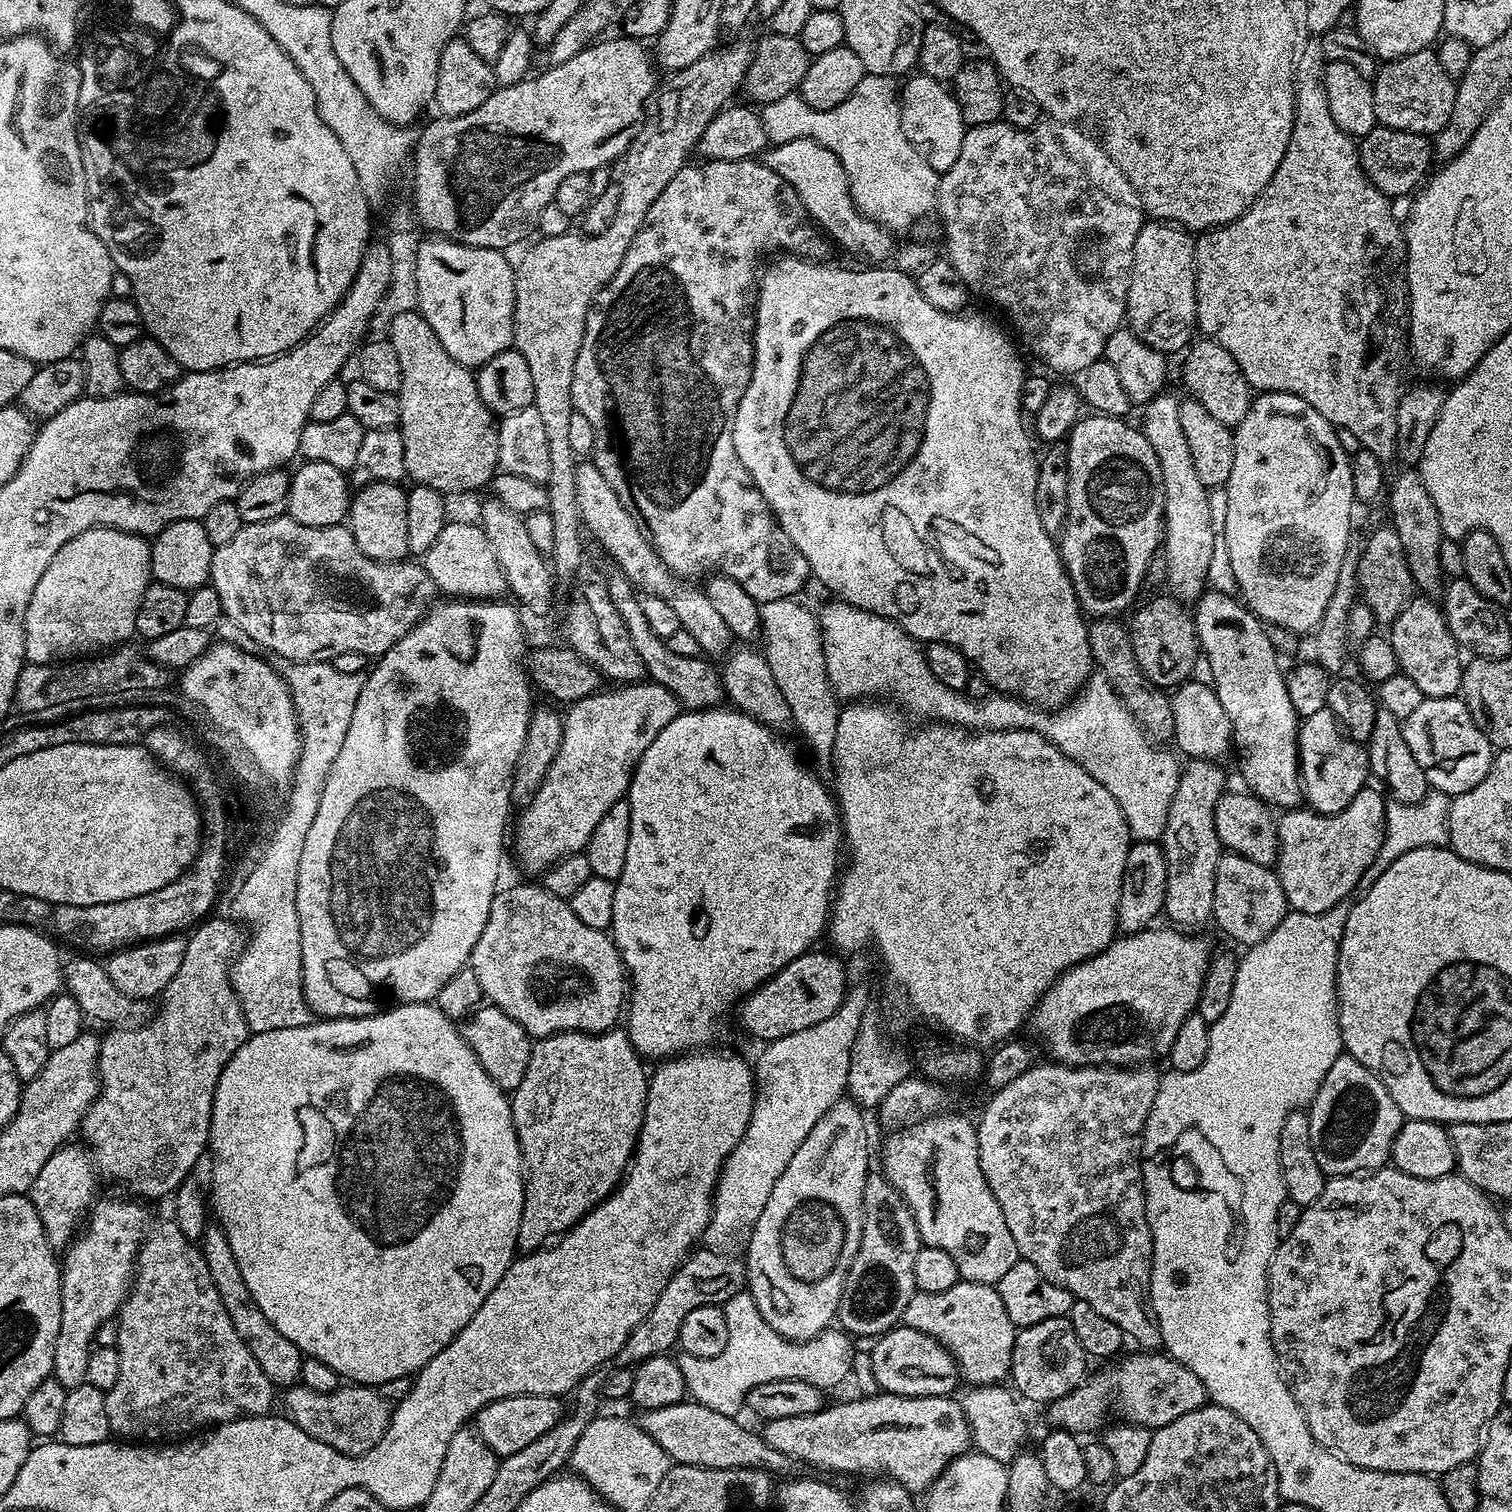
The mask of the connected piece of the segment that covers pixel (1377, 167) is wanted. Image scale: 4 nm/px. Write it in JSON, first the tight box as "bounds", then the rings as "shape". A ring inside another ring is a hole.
{"bounds":[1358,126,1434,198],"shape":[[[1383,126],[1372,128],[1370,134],[1363,136],[1358,151],[1362,170],[1370,178],[1372,185],[1389,198],[1404,196],[1407,192],[1415,193],[1434,164],[1432,140],[1429,137]]]}

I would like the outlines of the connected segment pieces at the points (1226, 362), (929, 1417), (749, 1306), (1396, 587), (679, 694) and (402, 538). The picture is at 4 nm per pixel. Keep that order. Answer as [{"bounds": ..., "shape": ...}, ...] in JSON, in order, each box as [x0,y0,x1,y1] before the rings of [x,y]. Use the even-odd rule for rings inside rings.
[{"bounds":[1184,338,1254,429],"shape":[[[1207,338],[1198,340],[1187,349],[1188,357],[1184,360],[1184,388],[1188,391],[1185,393],[1191,399],[1202,402],[1204,409],[1213,418],[1218,418],[1218,422],[1235,429],[1250,410],[1254,389],[1246,382],[1242,370],[1238,370],[1238,362],[1230,358],[1230,350],[1222,350],[1218,342]]]},{"bounds":[762,1392,972,1494],"shape":[[[880,1392],[875,1395],[864,1396],[861,1400],[848,1400],[845,1404],[829,1403],[822,1410],[818,1410],[814,1414],[801,1414],[799,1418],[774,1418],[763,1425],[762,1435],[770,1446],[774,1446],[774,1450],[781,1451],[782,1454],[791,1457],[794,1462],[800,1463],[801,1460],[802,1463],[809,1464],[812,1468],[825,1468],[828,1472],[872,1472],[868,1474],[879,1473],[876,1471],[879,1468],[884,1468],[883,1475],[887,1479],[898,1482],[906,1491],[913,1494],[923,1493],[936,1481],[942,1470],[948,1468],[950,1461],[969,1451],[972,1435],[968,1429],[966,1414],[964,1413],[964,1408],[960,1405],[959,1399],[952,1396],[895,1396],[889,1392]]]},{"bounds":[677,1290,854,1416],"shape":[[[746,1290],[731,1296],[722,1307],[729,1331],[722,1353],[717,1358],[695,1358],[684,1353],[677,1357],[685,1391],[695,1403],[736,1416],[738,1410],[743,1409],[750,1390],[765,1382],[798,1380],[831,1390],[847,1378],[854,1362],[854,1342],[846,1332],[827,1328],[808,1340],[788,1340],[765,1322]]]},{"bounds":[1357,526,1414,626],"shape":[[[1391,526],[1376,528],[1369,534],[1364,549],[1360,548],[1358,553],[1360,560],[1357,562],[1357,582],[1362,593],[1362,603],[1371,610],[1377,622],[1384,626],[1391,625],[1414,595],[1412,575],[1404,557],[1402,541]]]},{"bounds":[602,570,725,710],"shape":[[[612,570],[608,577],[603,577],[602,583],[610,594],[610,602],[614,602],[618,614],[622,614],[622,622],[626,622],[626,634],[630,634],[634,650],[638,650],[638,658],[642,658],[647,679],[653,684],[666,686],[666,690],[674,694],[681,709],[699,710],[717,707],[725,699],[721,669],[717,665],[715,668],[712,665],[715,663],[711,659],[700,654],[694,657],[674,654],[665,641],[656,636],[654,630],[650,630],[650,625],[642,614],[637,588],[619,570]]]},{"bounds":[347,482,409,564],"shape":[[[373,482],[373,484],[363,485],[360,492],[351,497],[348,506],[347,528],[354,534],[354,542],[366,558],[374,558],[378,562],[395,564],[398,560],[403,560],[409,555],[408,543],[406,542],[406,498],[407,491],[399,483],[391,484],[390,482]]]}]

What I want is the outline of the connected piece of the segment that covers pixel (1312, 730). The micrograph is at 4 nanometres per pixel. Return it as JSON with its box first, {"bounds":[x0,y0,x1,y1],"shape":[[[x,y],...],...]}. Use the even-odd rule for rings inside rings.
{"bounds":[1296,707,1369,816],"shape":[[[1328,707],[1299,721],[1296,745],[1300,751],[1300,791],[1311,811],[1322,816],[1338,814],[1346,810],[1346,806],[1350,806],[1352,799],[1369,783],[1367,747],[1345,734]]]}

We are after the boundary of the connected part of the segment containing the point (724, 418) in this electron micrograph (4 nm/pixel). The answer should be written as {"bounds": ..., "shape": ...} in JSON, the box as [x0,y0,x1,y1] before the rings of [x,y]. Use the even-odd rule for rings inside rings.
{"bounds":[572,159,830,604],"shape":[[[759,159],[709,160],[701,165],[699,168],[695,162],[689,162],[682,170],[678,170],[678,174],[674,174],[674,178],[670,178],[670,186],[666,186],[666,190],[658,194],[654,206],[650,206],[650,214],[646,214],[646,222],[642,230],[638,230],[634,242],[630,242],[630,250],[626,250],[626,258],[622,258],[622,266],[618,266],[618,274],[610,278],[608,285],[592,301],[582,346],[578,350],[578,362],[574,366],[572,406],[575,411],[582,414],[582,418],[590,418],[590,422],[596,420],[594,418],[596,414],[602,412],[604,416],[604,406],[610,408],[608,388],[612,388],[624,426],[636,428],[624,440],[632,440],[634,450],[638,450],[638,446],[642,444],[644,452],[648,452],[648,464],[654,468],[654,476],[648,476],[650,488],[652,488],[650,492],[652,502],[642,510],[642,518],[646,522],[646,528],[650,530],[644,536],[658,554],[658,558],[662,558],[664,565],[673,574],[681,578],[700,575],[703,577],[708,573],[729,576],[743,584],[750,598],[754,598],[760,604],[771,600],[790,600],[799,597],[804,583],[810,580],[808,563],[798,550],[798,546],[794,546],[794,542],[790,542],[790,538],[782,530],[766,498],[762,498],[758,486],[750,478],[746,466],[742,466],[734,450],[734,418],[738,414],[742,394],[746,394],[746,386],[750,386],[752,363],[756,357],[756,302],[758,299],[756,263],[759,262],[760,255],[770,251],[771,248],[781,248],[779,250],[781,253],[820,262],[827,257],[824,255],[827,254],[828,248],[830,249],[830,244],[824,233],[810,218],[806,206],[802,206],[802,198],[794,194],[794,186],[790,186],[790,182],[783,180],[777,172],[770,170],[768,165]]]}

